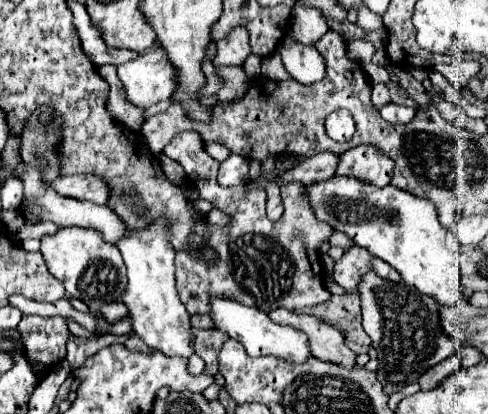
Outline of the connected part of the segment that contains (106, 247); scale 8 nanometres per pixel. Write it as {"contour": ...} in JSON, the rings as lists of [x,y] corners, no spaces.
{"contour":[[[76,226],[58,228],[56,234],[42,238],[40,252],[44,256],[44,262],[48,264],[48,272],[64,284],[68,296],[82,300],[94,310],[102,308],[108,302],[122,300],[122,292],[126,288],[124,260],[120,256],[120,250],[104,242],[96,230]]]}

